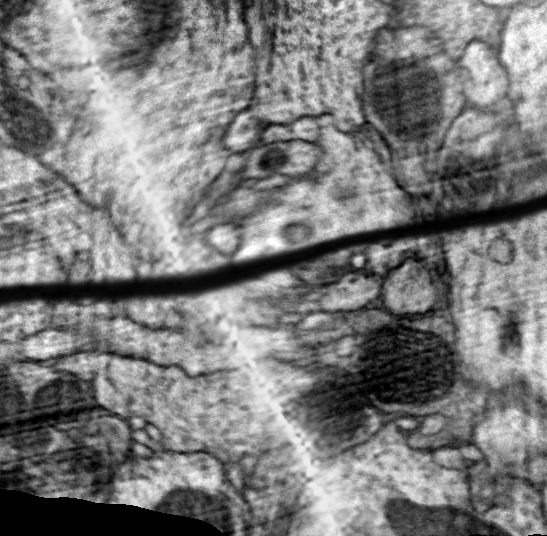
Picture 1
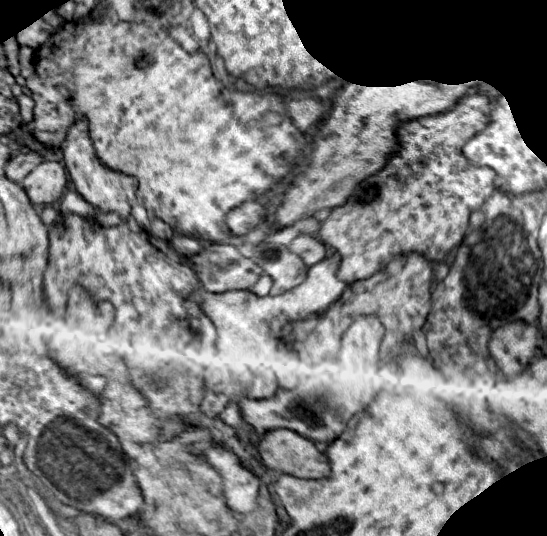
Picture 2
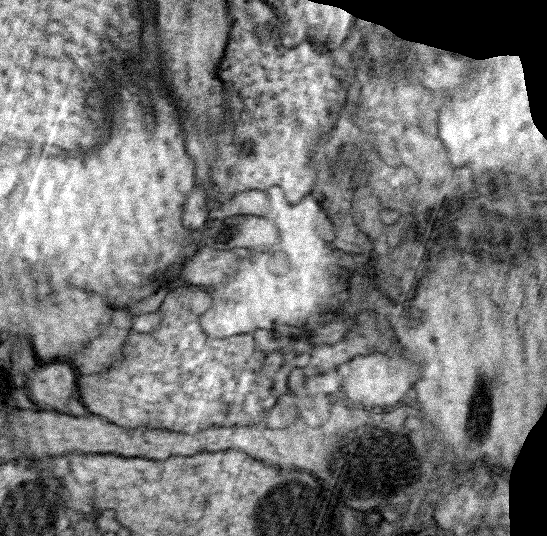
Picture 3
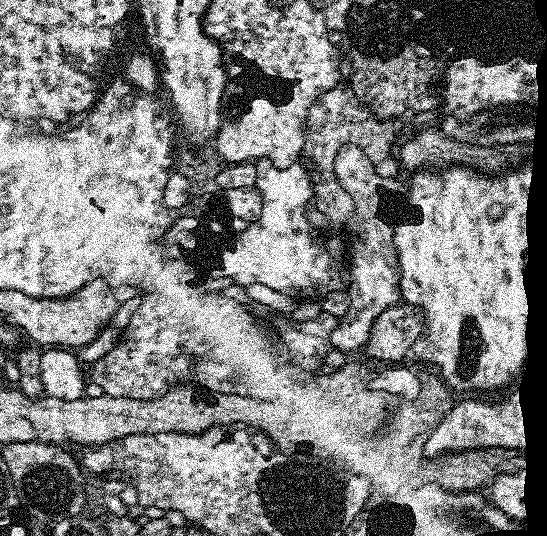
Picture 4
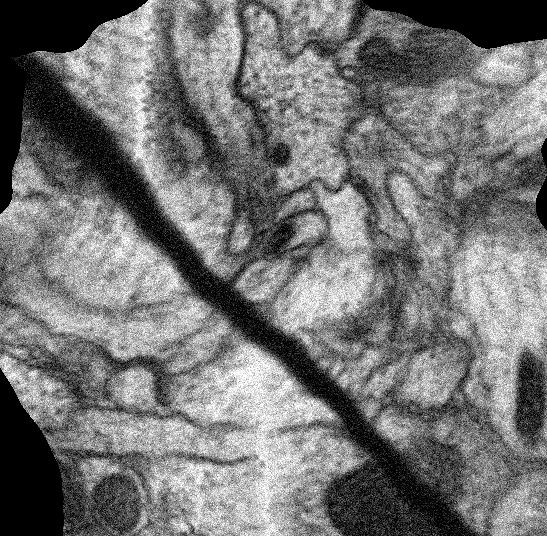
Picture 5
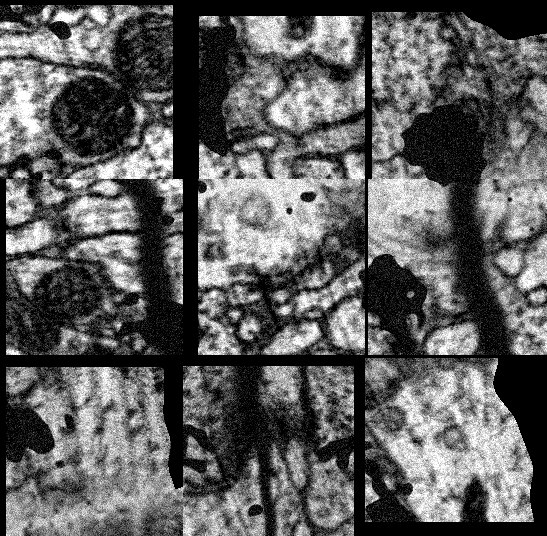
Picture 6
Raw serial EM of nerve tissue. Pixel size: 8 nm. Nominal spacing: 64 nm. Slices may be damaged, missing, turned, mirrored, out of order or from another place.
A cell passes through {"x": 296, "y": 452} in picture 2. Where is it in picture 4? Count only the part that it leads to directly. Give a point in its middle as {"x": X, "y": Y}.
{"x": 392, "y": 336}

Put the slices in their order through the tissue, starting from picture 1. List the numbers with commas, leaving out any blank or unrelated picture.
1, 6, 3, 5, 4, 2

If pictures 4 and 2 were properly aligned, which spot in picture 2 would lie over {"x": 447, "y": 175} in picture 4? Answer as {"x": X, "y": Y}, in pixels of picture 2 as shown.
{"x": 435, "y": 428}

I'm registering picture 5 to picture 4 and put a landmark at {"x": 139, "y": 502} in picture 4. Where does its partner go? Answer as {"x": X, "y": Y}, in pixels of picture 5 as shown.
{"x": 192, "y": 528}

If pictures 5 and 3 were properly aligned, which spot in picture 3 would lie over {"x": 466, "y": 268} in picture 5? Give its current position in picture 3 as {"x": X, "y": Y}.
{"x": 433, "y": 278}

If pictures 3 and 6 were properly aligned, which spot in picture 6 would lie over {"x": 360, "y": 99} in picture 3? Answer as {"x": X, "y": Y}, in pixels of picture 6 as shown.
{"x": 477, "y": 60}

